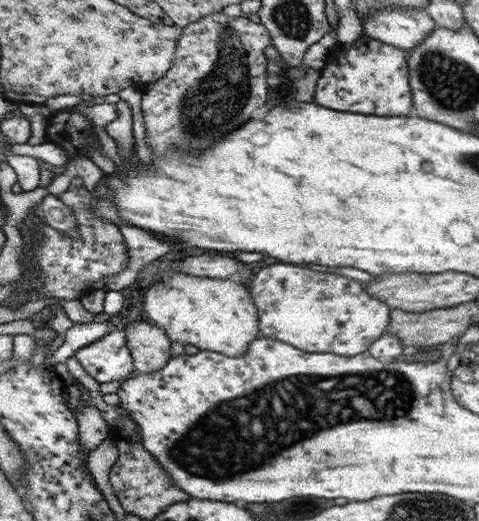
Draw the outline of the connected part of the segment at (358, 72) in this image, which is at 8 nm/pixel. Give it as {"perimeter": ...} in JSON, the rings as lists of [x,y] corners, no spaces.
{"perimeter":[[[361,35],[351,46],[341,48],[340,54],[331,58],[321,70],[316,82],[315,103],[341,112],[377,115],[384,117],[407,116],[414,106],[407,52],[391,46],[369,35]]]}

